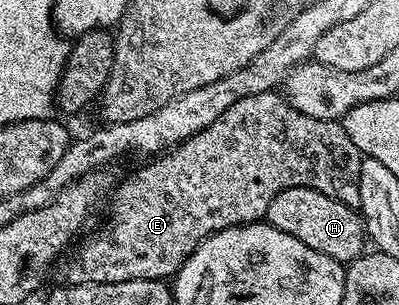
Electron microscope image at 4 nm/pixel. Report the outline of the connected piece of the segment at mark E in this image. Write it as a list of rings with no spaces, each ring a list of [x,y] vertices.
[[[278,90],[241,97],[241,101],[229,105],[213,125],[189,137],[170,153],[144,162],[147,164],[137,168],[128,179],[120,183],[118,180],[109,196],[111,220],[100,231],[92,230],[82,240],[84,243],[80,245],[76,259],[64,258],[58,264],[57,275],[59,271],[64,284],[170,280],[213,233],[260,222],[266,216],[269,201],[285,189],[317,189],[317,193],[325,193],[325,197],[333,197],[333,201],[341,205],[358,208],[361,201],[360,158],[357,145],[349,141],[349,133],[345,133],[342,122],[305,117],[305,113],[293,109],[287,96]]]

